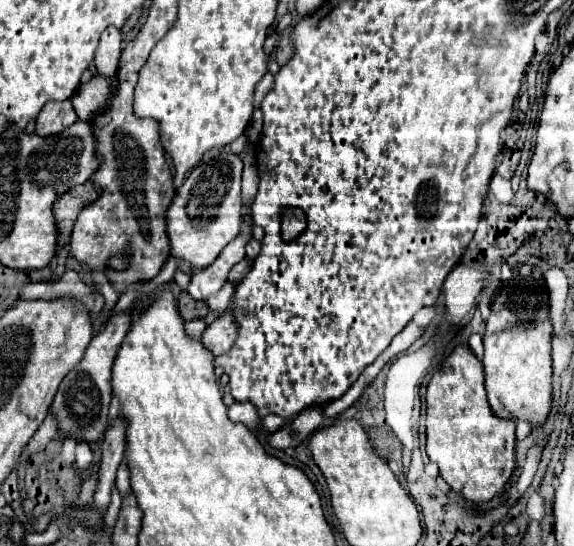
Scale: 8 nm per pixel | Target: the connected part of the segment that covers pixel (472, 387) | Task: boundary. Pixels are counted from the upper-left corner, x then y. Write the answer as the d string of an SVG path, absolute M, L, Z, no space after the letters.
M459 345L427 385L427 455L429 461L437 463L439 475L447 481L451 491L461 493L461 497L473 505L497 499L515 469L515 423L495 417L489 409L483 385L483 365L467 345Z

